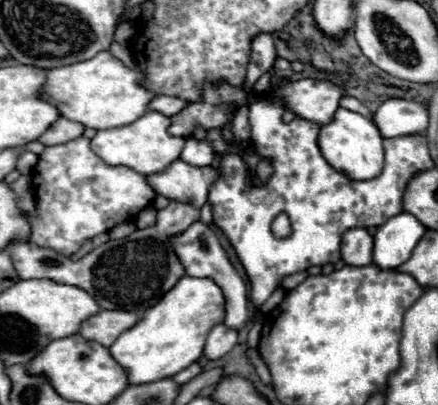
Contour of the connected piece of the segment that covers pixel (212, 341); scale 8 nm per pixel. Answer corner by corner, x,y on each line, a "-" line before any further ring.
225,324
213,326
213,330
207,336
207,344
205,344
205,356
209,360
219,360
223,358
227,352
231,352
231,348
237,344
237,332
227,328

